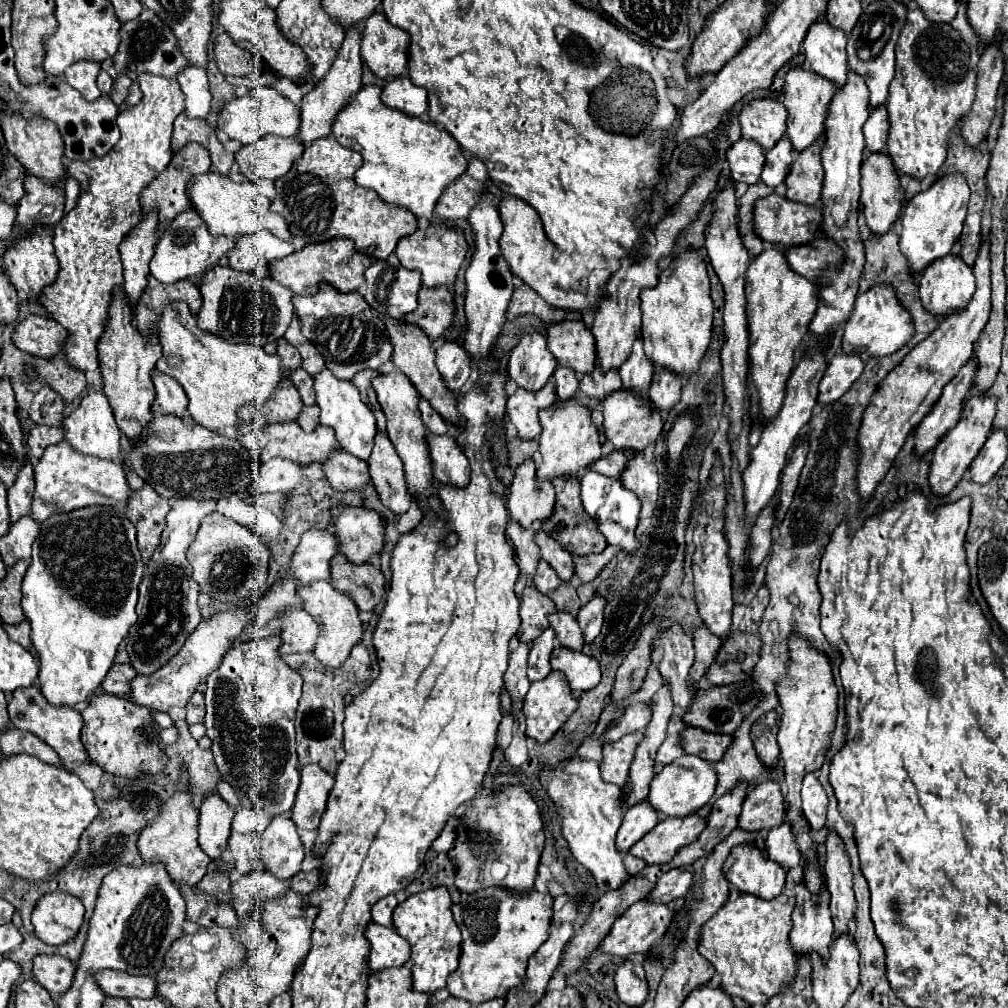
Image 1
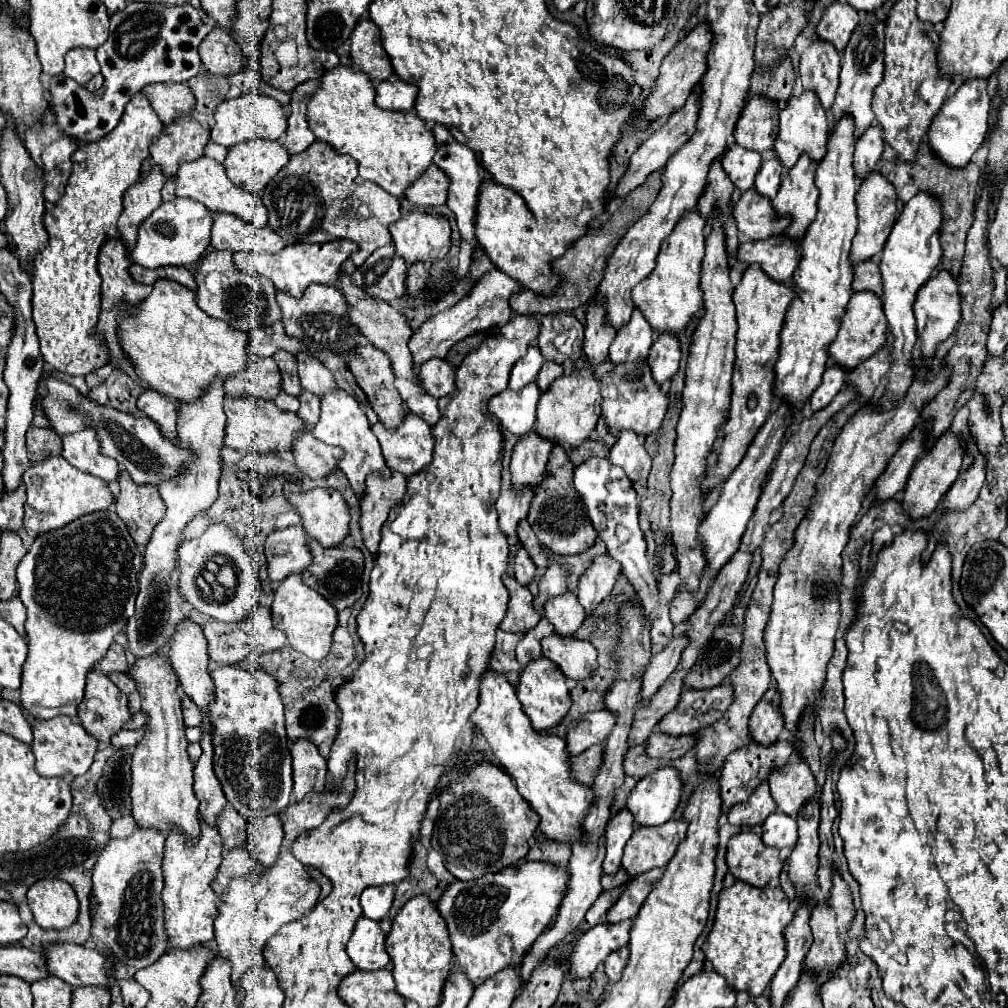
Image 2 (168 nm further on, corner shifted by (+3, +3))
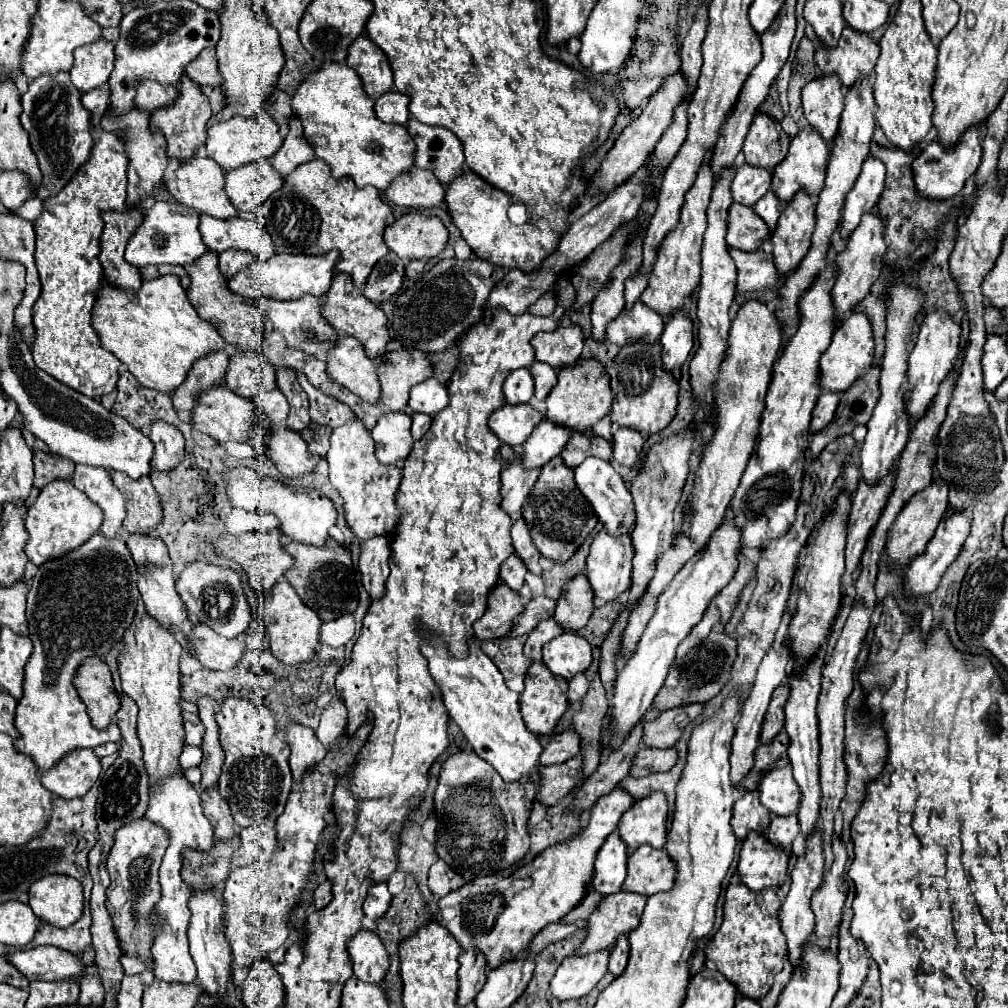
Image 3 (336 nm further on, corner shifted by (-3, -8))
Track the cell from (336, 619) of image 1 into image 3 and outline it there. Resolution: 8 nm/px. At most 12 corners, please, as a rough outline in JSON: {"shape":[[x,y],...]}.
{"shape":[[287,580],[261,598],[283,664],[315,658],[323,622]]}

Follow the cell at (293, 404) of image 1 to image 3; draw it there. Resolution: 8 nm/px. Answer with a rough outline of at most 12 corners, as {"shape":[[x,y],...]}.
{"shape":[[261,352],[229,360],[225,384],[255,400],[277,390],[275,368]]}

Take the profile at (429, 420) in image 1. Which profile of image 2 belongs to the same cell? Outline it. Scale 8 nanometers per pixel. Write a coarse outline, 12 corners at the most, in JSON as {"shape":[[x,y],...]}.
{"shape":[[427,393],[407,399],[409,411],[425,419],[437,423],[437,399]]}

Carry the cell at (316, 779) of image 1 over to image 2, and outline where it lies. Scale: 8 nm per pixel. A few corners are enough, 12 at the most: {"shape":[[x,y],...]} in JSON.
{"shape":[[309,737],[291,743],[293,801],[321,793],[327,759]]}

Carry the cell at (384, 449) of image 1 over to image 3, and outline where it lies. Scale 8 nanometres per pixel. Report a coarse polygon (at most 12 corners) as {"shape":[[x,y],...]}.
{"shape":[[361,542],[359,570],[371,598],[383,596],[391,546]]}

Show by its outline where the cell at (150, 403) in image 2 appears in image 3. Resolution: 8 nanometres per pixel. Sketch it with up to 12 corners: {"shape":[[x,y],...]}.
{"shape":[[165,420],[149,428],[153,470],[171,470],[185,458],[183,434]]}

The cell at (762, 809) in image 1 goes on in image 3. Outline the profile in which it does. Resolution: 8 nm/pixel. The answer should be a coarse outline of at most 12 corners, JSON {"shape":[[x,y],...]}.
{"shape":[[745,792],[733,806],[731,828],[739,840],[763,834],[771,812],[759,792]]}

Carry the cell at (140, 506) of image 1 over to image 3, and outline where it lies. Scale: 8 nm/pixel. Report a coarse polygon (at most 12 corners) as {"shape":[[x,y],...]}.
{"shape":[[147,476],[111,478],[125,496],[127,534],[151,534],[163,518]]}

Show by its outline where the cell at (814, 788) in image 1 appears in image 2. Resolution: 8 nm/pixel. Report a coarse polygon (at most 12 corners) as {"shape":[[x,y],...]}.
{"shape":[[803,761],[775,767],[767,783],[777,809],[797,817],[819,795]]}

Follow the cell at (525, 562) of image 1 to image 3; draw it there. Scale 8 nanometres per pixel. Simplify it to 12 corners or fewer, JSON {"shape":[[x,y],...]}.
{"shape":[[521,462],[503,464],[501,508],[515,518],[539,476]]}

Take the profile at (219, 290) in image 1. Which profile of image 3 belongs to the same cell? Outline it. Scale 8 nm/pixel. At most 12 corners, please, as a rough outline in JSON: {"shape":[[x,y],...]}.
{"shape":[[225,250],[219,254],[219,270],[231,280],[253,260],[249,252]]}

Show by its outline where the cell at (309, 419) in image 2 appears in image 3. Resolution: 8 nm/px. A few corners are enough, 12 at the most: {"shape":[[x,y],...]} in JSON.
{"shape":[[311,424],[301,432],[309,450],[325,458],[329,428]]}

